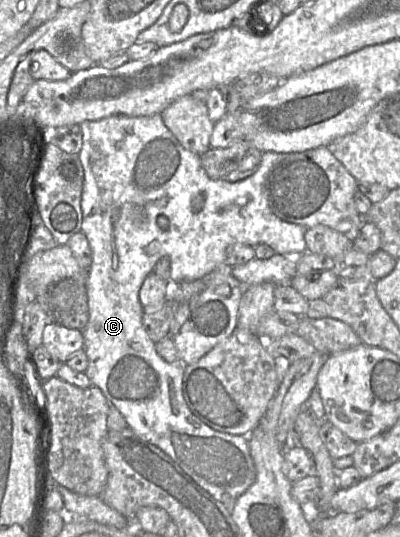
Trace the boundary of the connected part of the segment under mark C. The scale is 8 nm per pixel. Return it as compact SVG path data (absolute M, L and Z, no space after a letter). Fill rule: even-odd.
M161 113L139 117L113 115L96 121L87 120L80 124L80 129L82 132L82 147L78 156L84 170L84 183L81 197L81 209L83 215L81 232L86 236L92 252L92 263L87 270L86 279L89 320L82 331L84 337L83 351L86 353L89 361L85 375L92 383L92 386L99 388L110 404L121 413L128 427L138 437L163 450L200 487L207 491L214 499L224 504L228 509L228 506L234 506L235 501L250 488L256 479L256 469L249 451L248 435L241 436L218 432L193 415L183 397L183 376L185 365L183 363L167 363L157 353L155 343L150 340L142 325L143 307L139 300L139 291L145 278L153 271L156 263L162 257L168 256L170 258L170 278L174 283L180 284L186 281L202 279L219 265L226 263L227 248L235 243L242 243L251 247L255 247L258 244L266 244L275 252L275 255L273 254L269 259L261 260L254 258L246 264L233 266L231 268L232 276L243 286L251 286L265 282L273 283L275 286L289 284L291 278L296 274L294 269L294 257L303 254L307 248L304 237L306 228L278 218L271 211L265 195L265 184L269 173L287 156L288 153L272 151L264 152L262 153L259 167L251 176L236 182L229 182L213 179L208 176L201 164L200 156L185 149L181 145L177 138L164 124Z

